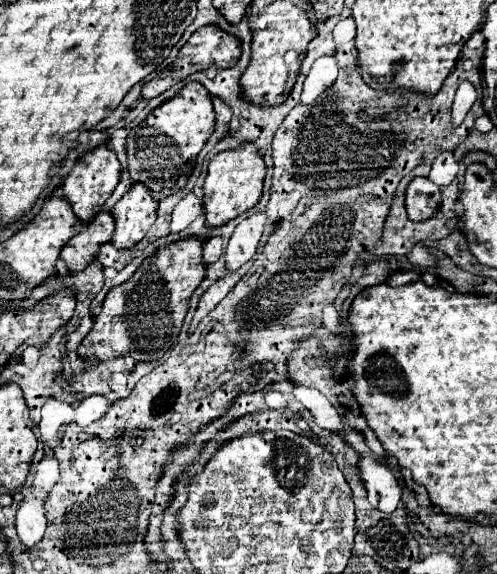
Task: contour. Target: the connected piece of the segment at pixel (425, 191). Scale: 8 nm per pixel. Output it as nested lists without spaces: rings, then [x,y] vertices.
[[[413,178],[407,186],[405,206],[409,220],[421,222],[429,220],[435,212],[439,212],[441,206],[441,190],[437,184],[433,184],[429,178]]]

